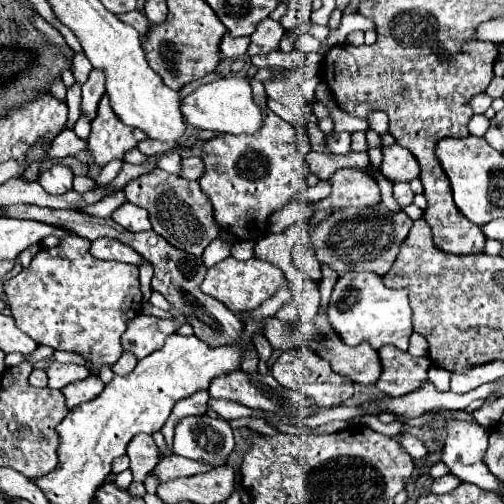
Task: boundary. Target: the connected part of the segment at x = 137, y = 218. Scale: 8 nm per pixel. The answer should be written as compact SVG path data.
M124 202L118 210L112 212L110 216L116 224L120 224L122 228L130 230L130 232L142 232L142 230L150 230L150 220L148 214L144 210L140 210L138 206L132 206L130 202Z

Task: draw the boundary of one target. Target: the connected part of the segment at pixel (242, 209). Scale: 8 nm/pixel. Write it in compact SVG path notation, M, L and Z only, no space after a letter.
M264 106L264 126L256 134L228 136L220 134L204 142L202 162L204 174L198 184L210 196L214 206L214 218L222 230L230 232L238 240L256 240L266 232L266 222L272 212L288 204L298 192L306 190L308 166L298 154L298 136L294 128L278 118L268 106Z

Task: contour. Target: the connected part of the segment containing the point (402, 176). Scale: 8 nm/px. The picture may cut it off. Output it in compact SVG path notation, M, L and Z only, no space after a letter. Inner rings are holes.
M392 144L392 146L384 146L382 154L384 154L384 160L380 164L380 172L388 180L410 182L410 180L418 178L420 166L416 164L416 158L412 158L412 154L408 150L400 148L398 144Z

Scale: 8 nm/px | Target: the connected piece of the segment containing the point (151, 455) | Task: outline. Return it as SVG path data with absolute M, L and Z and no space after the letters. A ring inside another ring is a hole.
M138 434L128 444L126 454L130 458L130 470L134 476L134 482L130 484L130 496L132 498L144 498L144 494L146 494L144 478L158 462L158 446L156 446L152 436Z

